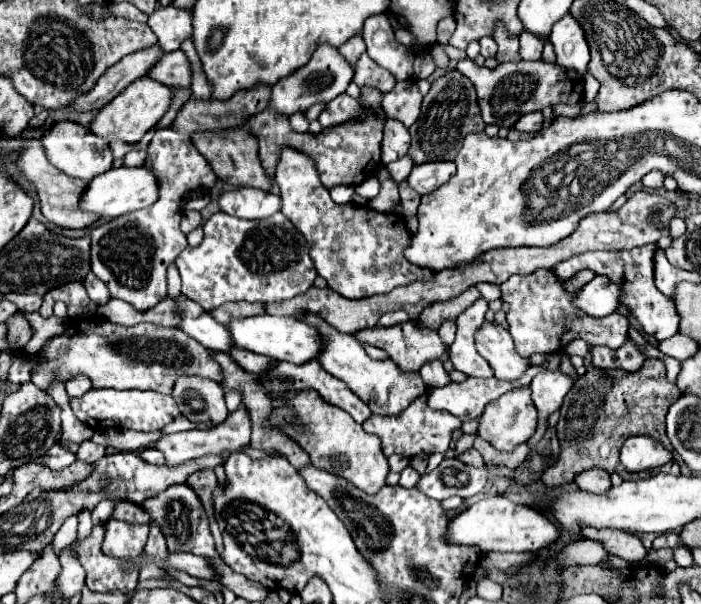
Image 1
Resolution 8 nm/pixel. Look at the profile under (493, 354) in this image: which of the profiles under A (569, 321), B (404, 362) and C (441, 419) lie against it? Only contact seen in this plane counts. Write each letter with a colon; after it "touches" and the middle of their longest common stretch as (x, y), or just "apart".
A: touches (514, 345)
B: apart
C: apart

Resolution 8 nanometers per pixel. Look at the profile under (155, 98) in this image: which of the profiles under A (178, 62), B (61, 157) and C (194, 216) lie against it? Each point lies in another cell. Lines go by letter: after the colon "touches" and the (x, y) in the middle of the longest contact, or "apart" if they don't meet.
A: touches (161, 82)
B: touches (98, 134)
C: apart

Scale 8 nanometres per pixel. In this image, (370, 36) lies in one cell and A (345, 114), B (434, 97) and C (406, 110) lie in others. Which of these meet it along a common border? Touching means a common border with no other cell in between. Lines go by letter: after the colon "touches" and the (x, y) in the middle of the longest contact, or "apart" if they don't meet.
A: apart
B: apart
C: touches (404, 79)

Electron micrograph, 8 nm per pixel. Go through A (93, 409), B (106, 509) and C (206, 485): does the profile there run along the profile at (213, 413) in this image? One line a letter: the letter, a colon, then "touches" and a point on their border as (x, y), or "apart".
A: touches (175, 403)
B: apart
C: apart

